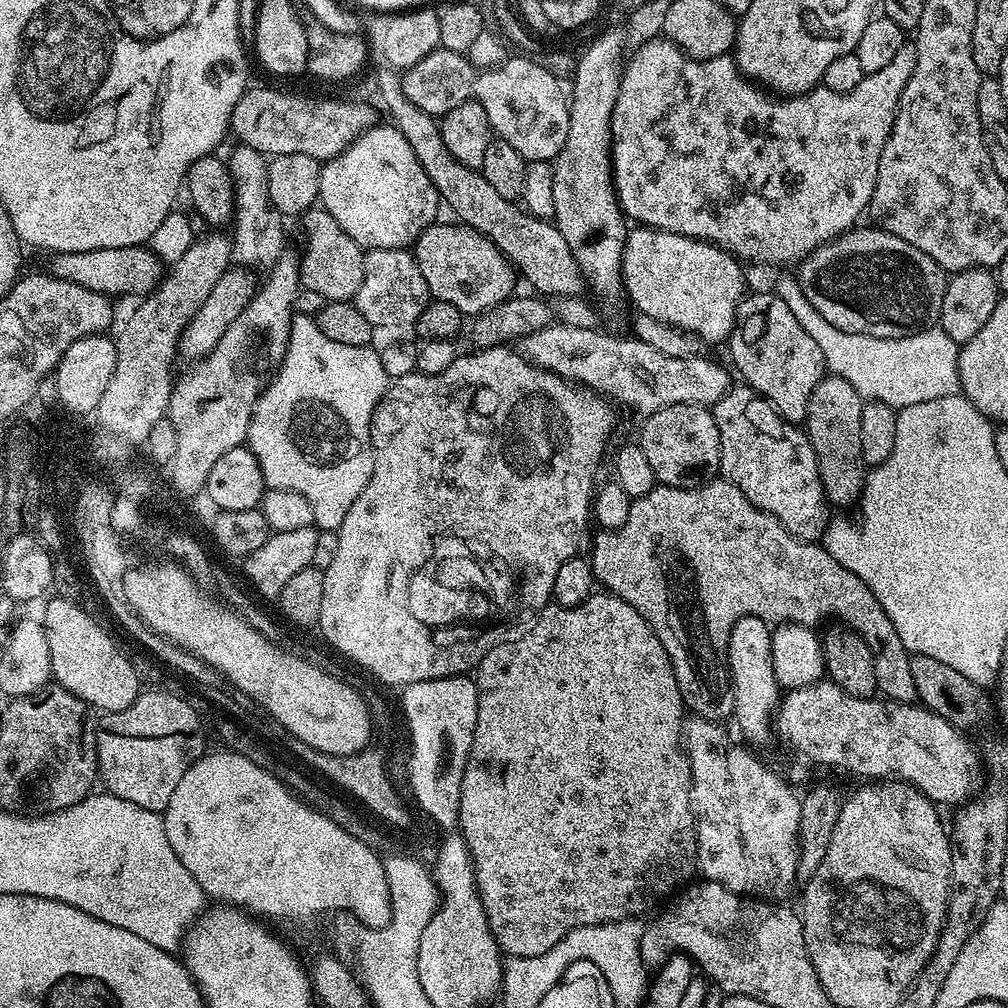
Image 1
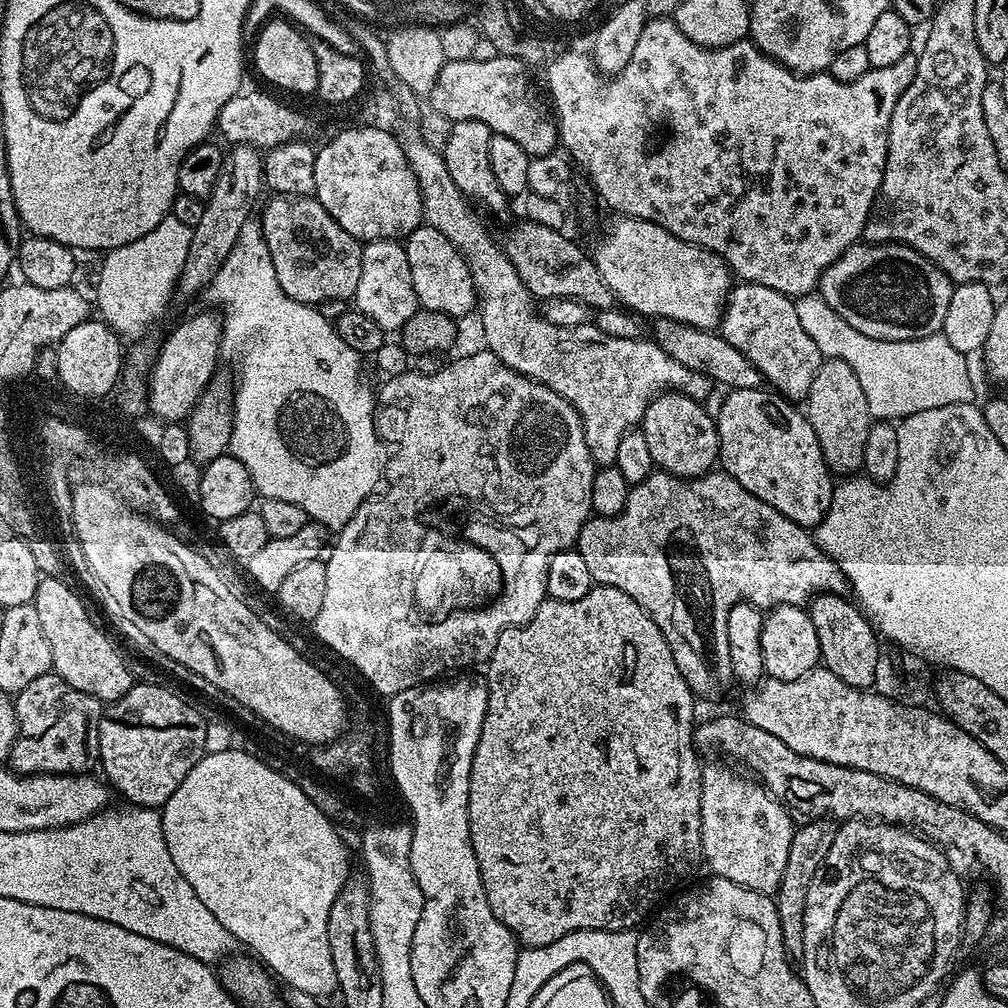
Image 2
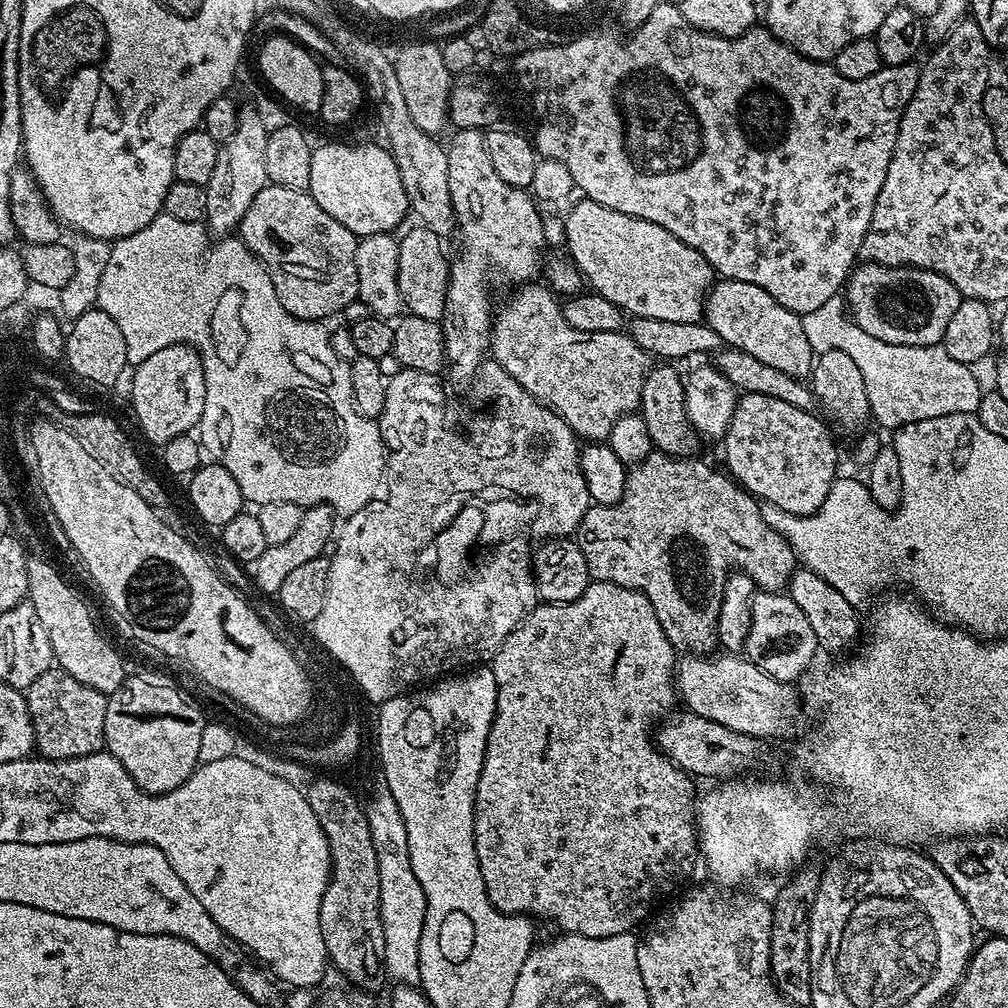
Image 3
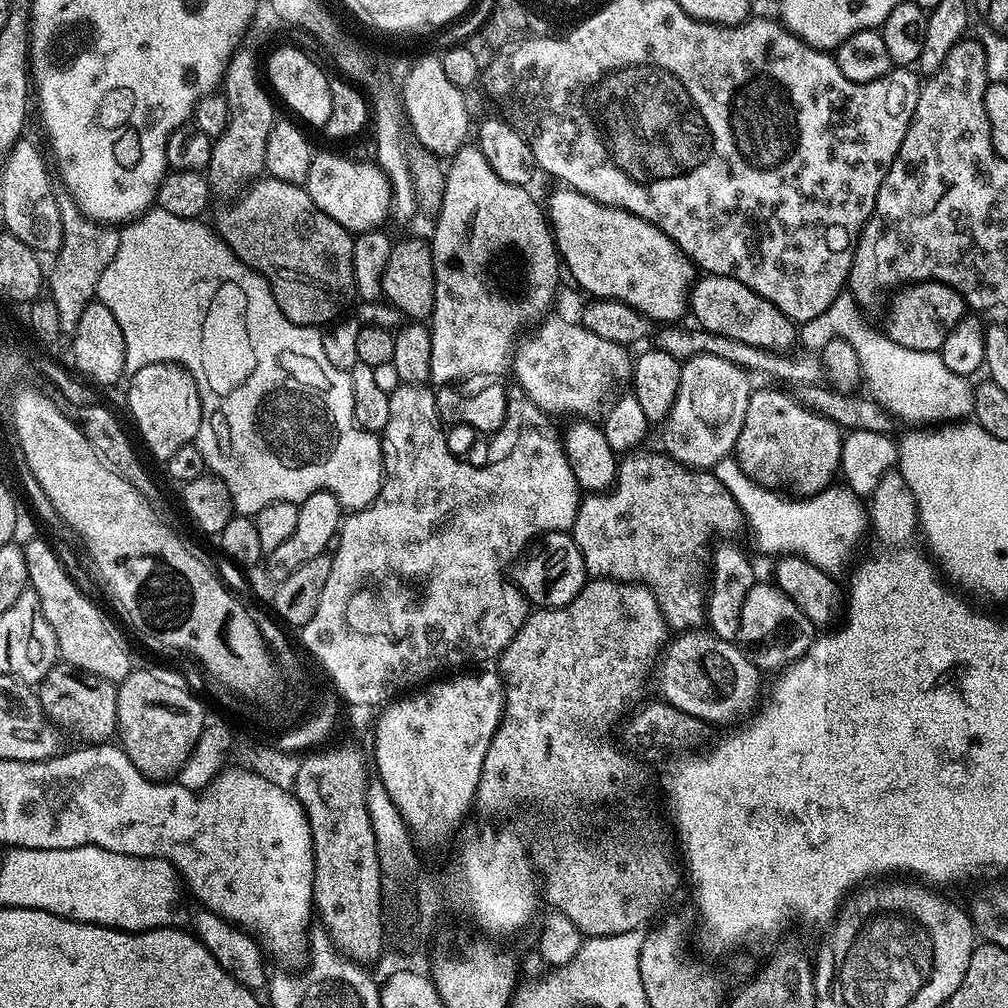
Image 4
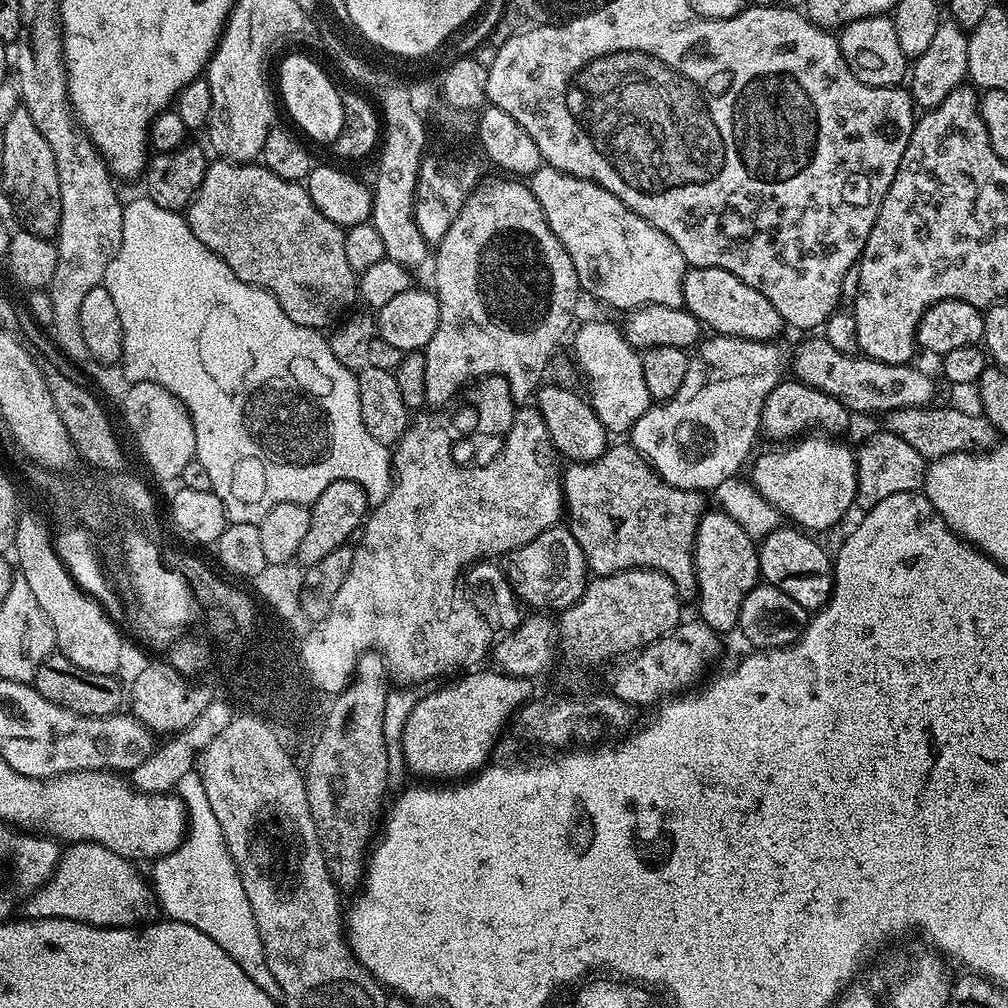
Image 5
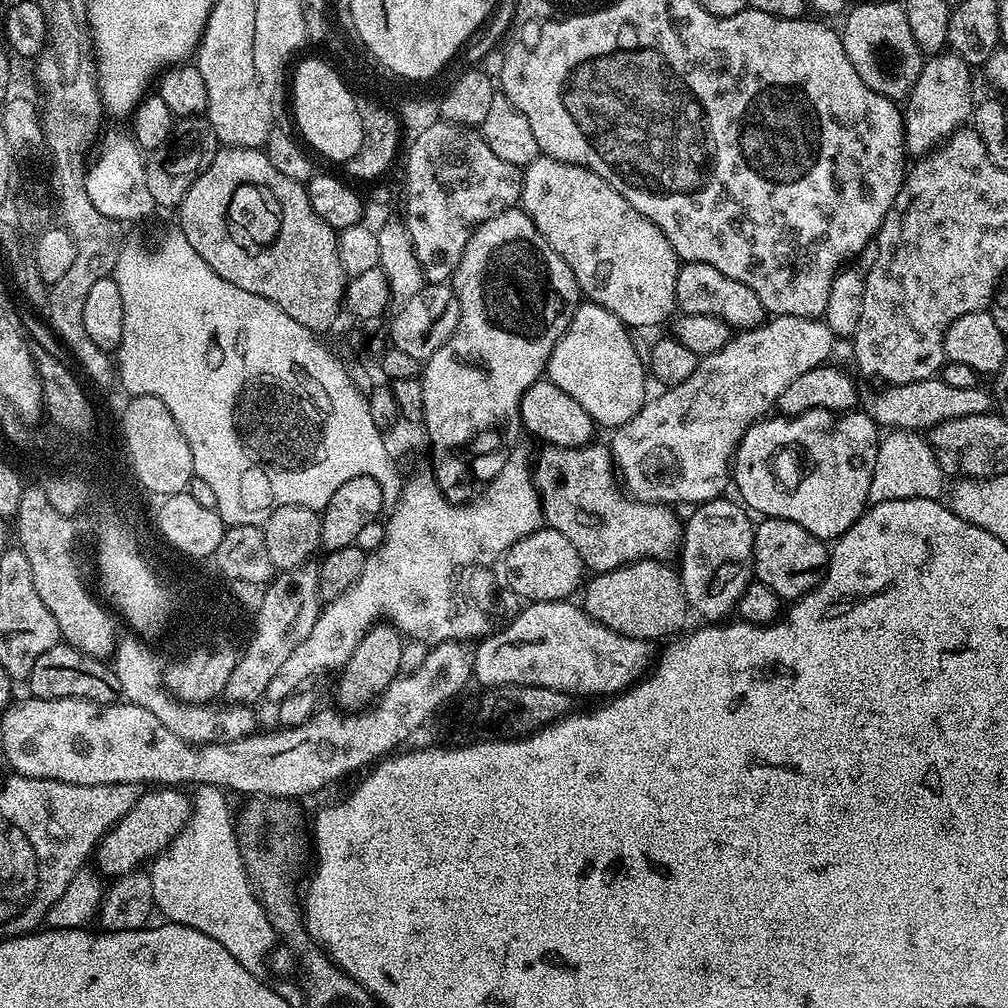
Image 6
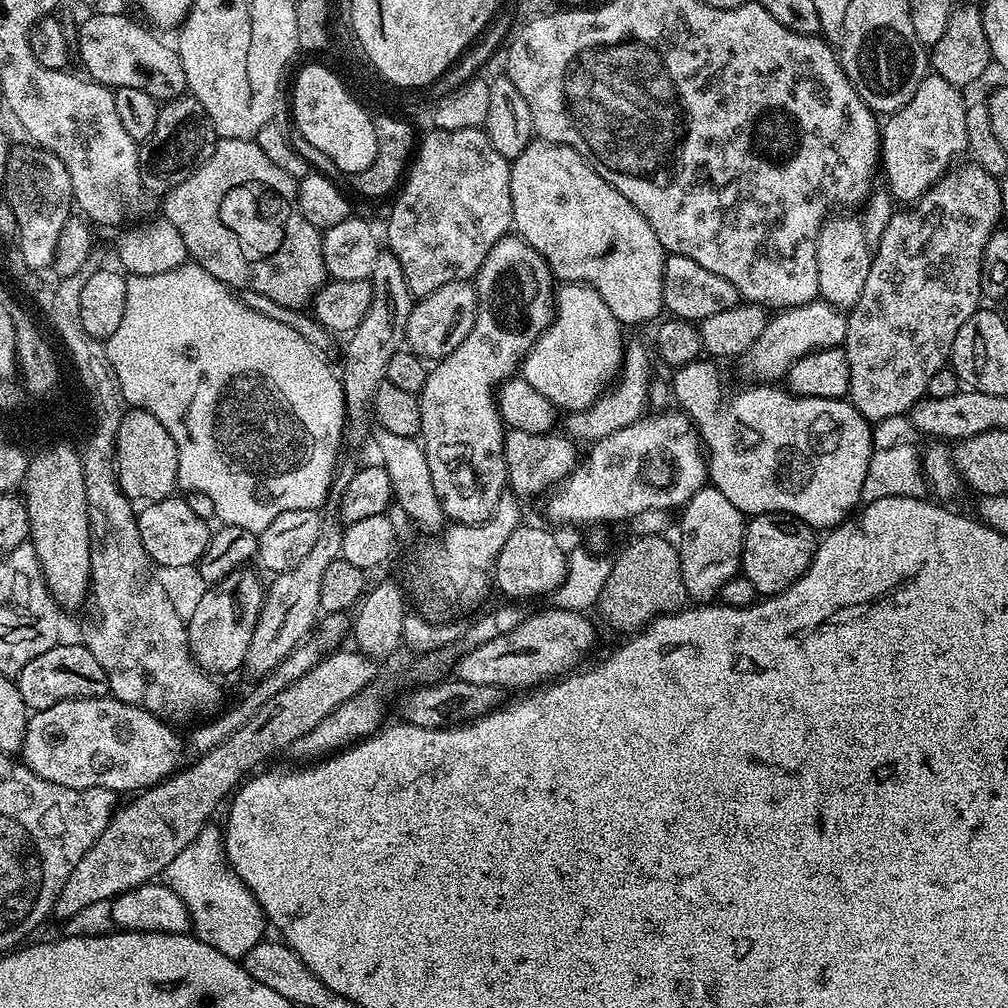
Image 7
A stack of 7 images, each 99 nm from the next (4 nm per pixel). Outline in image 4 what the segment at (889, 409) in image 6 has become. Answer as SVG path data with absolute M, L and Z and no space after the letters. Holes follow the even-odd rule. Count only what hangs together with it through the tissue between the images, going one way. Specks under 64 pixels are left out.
M680 326L665 327L668 329L661 332L658 344L659 347L662 347L672 357L681 362L706 352L714 354L715 357L722 357L728 362L734 362L736 366L742 366L749 374L761 372L764 376L773 376L776 380L785 380L786 383L793 384L793 386L815 384L821 379L822 363L819 355L791 356L793 353L788 350L776 351L770 348L750 346L746 342L738 342L737 339L726 338L725 335L716 335L701 328L694 328L694 331L690 331L686 328L676 327Z

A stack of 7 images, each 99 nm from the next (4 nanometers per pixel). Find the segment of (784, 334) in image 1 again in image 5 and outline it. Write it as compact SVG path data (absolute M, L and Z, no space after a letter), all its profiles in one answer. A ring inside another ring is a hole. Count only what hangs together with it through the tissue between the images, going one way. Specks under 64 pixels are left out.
M689 267L684 275L683 307L693 312L705 329L712 328L708 330L722 336L772 342L777 339L776 335L786 328L778 310L774 310L770 298L758 294L754 286L746 286L742 278L734 278L730 270Z

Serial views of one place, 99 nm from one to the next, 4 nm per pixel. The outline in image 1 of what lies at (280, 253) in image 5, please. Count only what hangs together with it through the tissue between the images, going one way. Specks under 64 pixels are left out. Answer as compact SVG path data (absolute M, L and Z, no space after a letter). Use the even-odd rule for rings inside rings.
M309 210L304 213L302 223L304 223L304 232L308 235L308 241L304 244L304 248L308 252L314 251L319 246L320 240L341 240L344 243L322 245L316 252L316 265L313 268L310 257L306 254L300 256L300 283L303 291L305 293L313 292L314 295L321 296L325 302L351 301L358 294L358 286L362 286L365 249L361 248L358 242L348 240L346 230L342 230L342 226L338 226L338 222L334 222L334 218L329 212Z

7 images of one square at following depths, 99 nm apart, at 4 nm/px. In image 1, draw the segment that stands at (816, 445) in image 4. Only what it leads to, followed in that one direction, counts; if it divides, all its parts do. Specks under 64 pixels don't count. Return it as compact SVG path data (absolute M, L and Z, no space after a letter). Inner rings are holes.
M733 386L718 403L711 405L720 439L719 475L738 486L754 506L778 518L791 536L809 542L819 541L828 528L830 505L818 474L814 446L803 427L795 427L798 429L786 442L784 435L766 430L756 421L752 410L761 398L760 393L750 387Z

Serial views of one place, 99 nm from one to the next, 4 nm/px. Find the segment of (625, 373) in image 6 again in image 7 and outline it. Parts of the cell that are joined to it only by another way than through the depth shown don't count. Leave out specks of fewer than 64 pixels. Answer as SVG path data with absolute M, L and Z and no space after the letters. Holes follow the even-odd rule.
M565 283L556 293L556 316L552 325L524 357L523 378L539 393L546 394L557 409L564 411L565 408L568 414L583 412L617 379L626 347L620 331L620 321L610 314L610 306L602 302L596 291L586 284Z

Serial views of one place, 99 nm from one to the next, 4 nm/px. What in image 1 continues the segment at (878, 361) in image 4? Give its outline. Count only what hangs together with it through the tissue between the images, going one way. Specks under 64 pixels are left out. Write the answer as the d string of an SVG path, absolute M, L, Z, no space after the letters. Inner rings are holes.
M793 275L778 279L772 288L776 296L781 297L789 307L798 321L798 326L801 326L802 330L805 330L806 334L817 343L819 350L822 351L827 371L831 375L845 378L846 382L850 382L858 390L861 399L899 410L915 403L933 401L934 398L957 393L960 382L960 376L957 374L957 358L960 348L938 324L925 328L918 334L903 336L900 340L876 339L870 335L850 334L831 326L830 322L826 321L826 318L823 318L822 314L808 303L799 281Z

